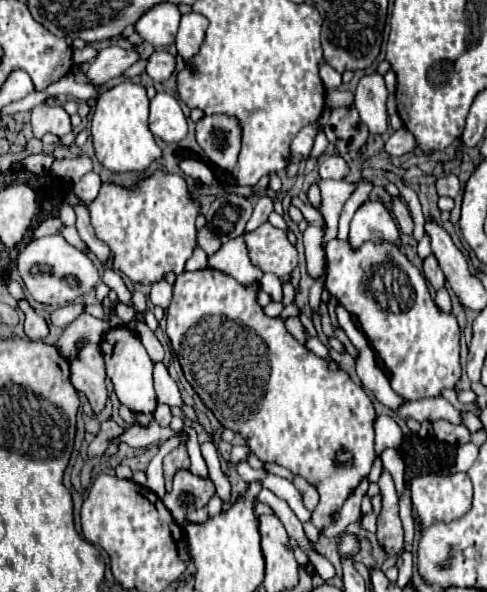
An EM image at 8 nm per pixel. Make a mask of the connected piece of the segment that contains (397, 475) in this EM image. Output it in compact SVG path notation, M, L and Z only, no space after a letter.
M386 448L386 450L382 450L380 460L382 460L384 468L392 474L392 478L396 482L396 488L398 488L398 494L402 494L402 490L404 490L404 460L402 460L400 452L392 450L392 448Z

